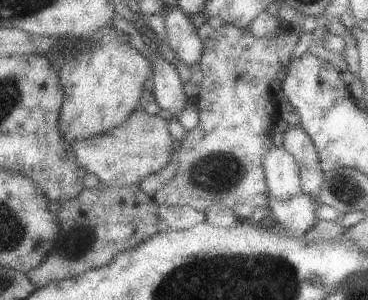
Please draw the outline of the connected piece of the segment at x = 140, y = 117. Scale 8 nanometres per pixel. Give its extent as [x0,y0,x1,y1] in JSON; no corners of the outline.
[74,110,176,187]

